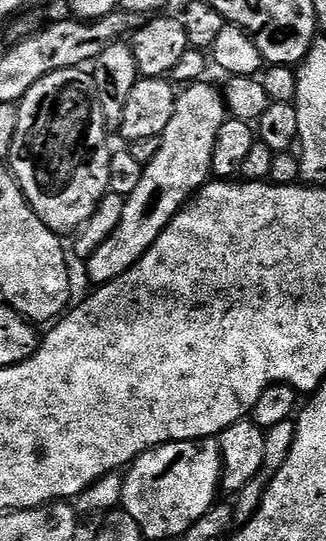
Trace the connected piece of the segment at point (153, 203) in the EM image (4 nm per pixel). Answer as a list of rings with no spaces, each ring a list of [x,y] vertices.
[[[189,84],[183,90],[185,93],[181,92],[177,96],[174,115],[170,115],[170,123],[166,123],[166,131],[160,137],[160,146],[154,159],[150,159],[150,163],[144,166],[144,174],[137,189],[130,196],[124,198],[122,219],[118,219],[118,227],[114,227],[110,239],[106,239],[106,243],[102,243],[96,248],[94,255],[86,258],[88,277],[93,281],[93,286],[109,285],[114,279],[118,279],[126,271],[130,271],[130,267],[138,264],[142,255],[146,255],[146,251],[158,239],[160,232],[176,218],[177,213],[185,205],[189,204],[190,198],[209,184],[214,143],[218,131],[226,120],[226,101],[221,90],[219,93],[214,86],[204,84]]]

